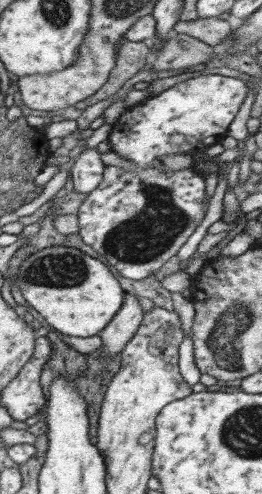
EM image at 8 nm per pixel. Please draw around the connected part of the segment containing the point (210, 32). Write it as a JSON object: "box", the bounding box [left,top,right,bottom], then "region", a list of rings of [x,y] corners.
{"box":[172,17,230,46],"region":[[[216,17],[208,19],[194,19],[190,21],[179,21],[174,24],[172,32],[176,34],[186,34],[201,40],[204,44],[216,46],[222,44],[230,36],[230,26],[224,20]]]}

